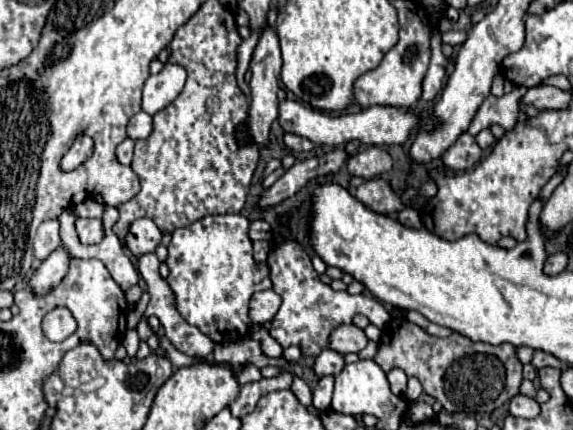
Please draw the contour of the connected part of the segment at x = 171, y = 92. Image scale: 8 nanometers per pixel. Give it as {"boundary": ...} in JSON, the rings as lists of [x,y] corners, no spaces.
{"boundary":[[[164,64],[162,72],[150,76],[144,82],[142,110],[148,112],[150,116],[164,110],[182,92],[184,82],[186,82],[186,70],[184,68],[178,68],[176,64]]]}

